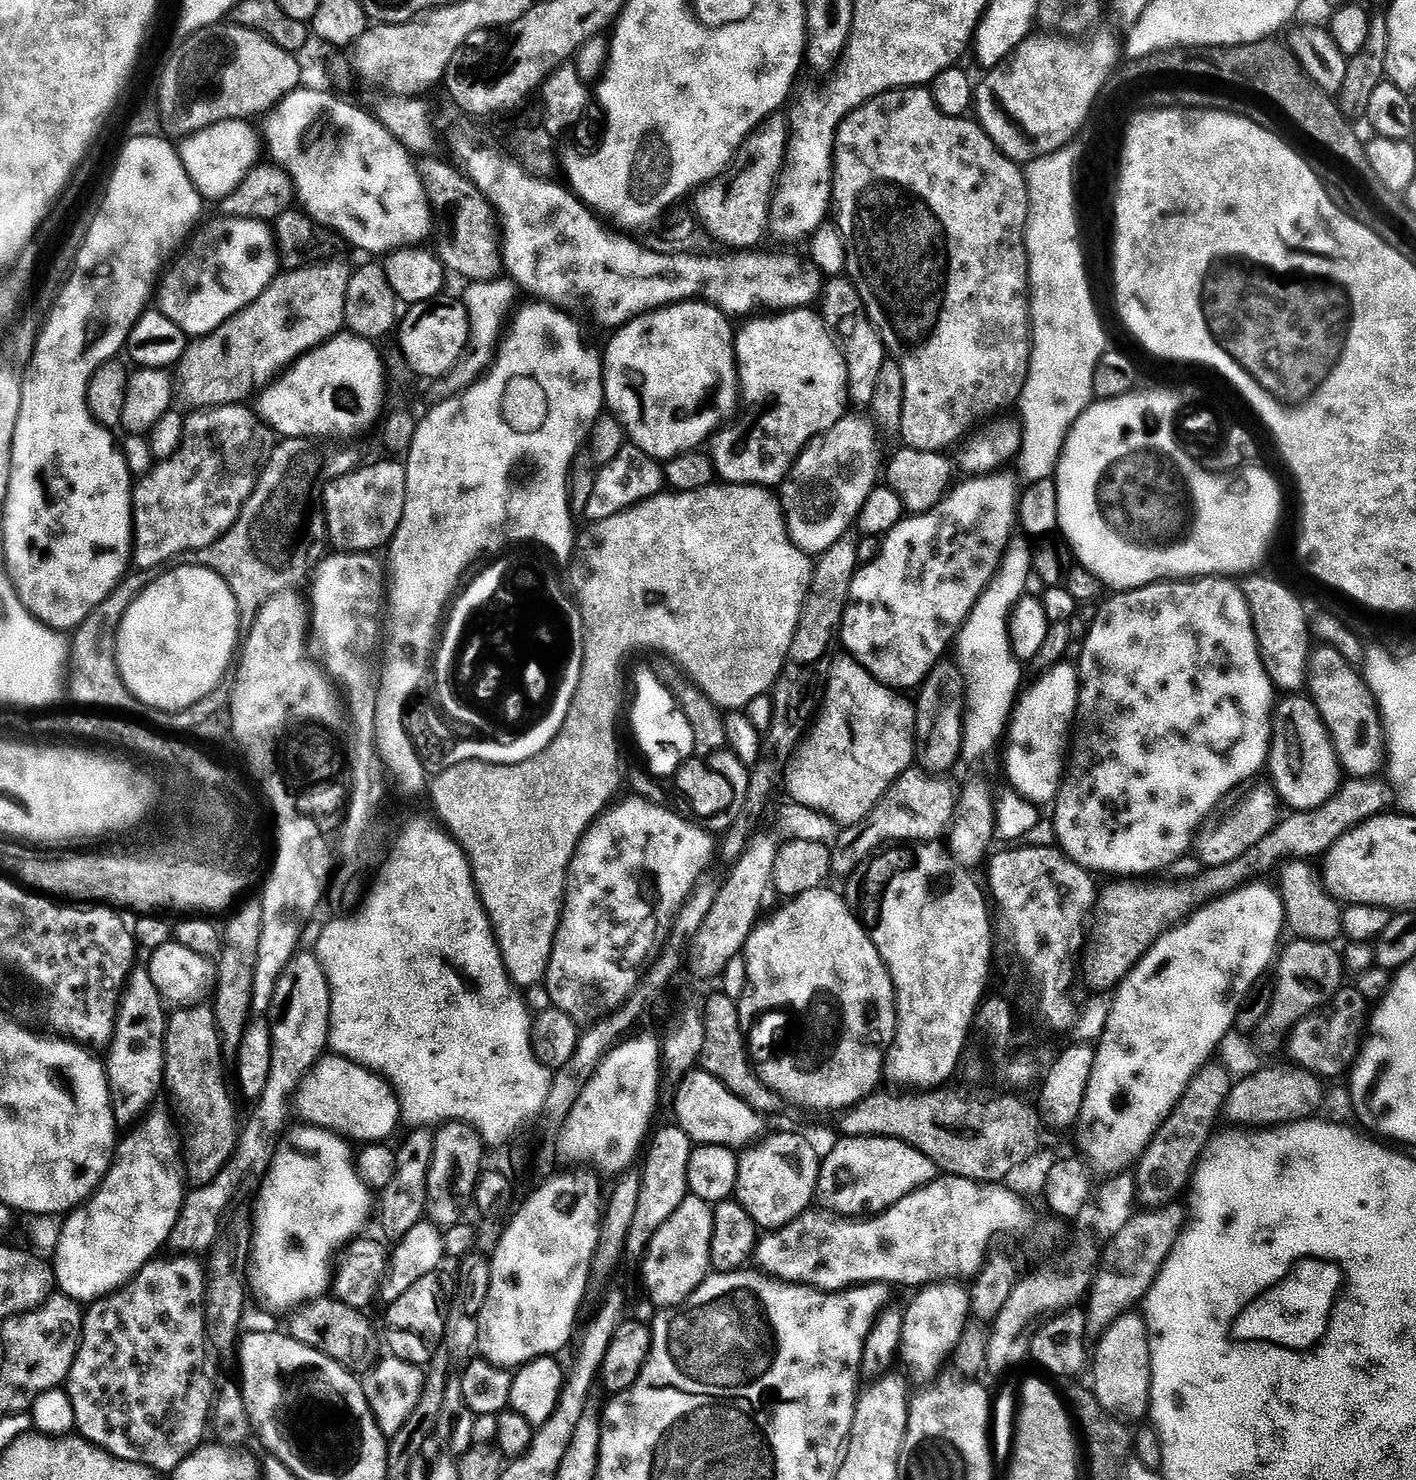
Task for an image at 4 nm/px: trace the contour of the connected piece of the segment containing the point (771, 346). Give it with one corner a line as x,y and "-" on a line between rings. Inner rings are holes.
811,307
760,314
752,319
744,322
749,324
741,328
739,325
735,333
736,373
740,375
744,416
737,415
713,435
710,457
715,475
723,483
758,484
761,488
772,490
787,479
794,458
846,416
844,407
850,404
847,362
837,337
829,331
821,313

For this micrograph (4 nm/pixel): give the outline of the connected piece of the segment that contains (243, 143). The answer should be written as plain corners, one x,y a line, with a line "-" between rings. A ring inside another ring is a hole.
227,120
201,132
193,132
192,135
183,137
179,141
178,151
182,162
186,166
186,174
190,174
194,186
200,191
200,195
205,201
216,200
216,202
222,202
225,200
252,173
252,169
261,163
262,140
257,129
255,127
252,129
252,126
247,120

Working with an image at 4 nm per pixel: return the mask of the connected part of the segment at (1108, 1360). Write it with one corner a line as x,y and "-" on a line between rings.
1129,1310
1125,1312
1124,1315
1116,1317
1116,1321
1113,1322
1097,1340
1100,1341
1098,1341
1097,1344
1095,1341
1094,1355
1090,1360
1090,1373
1092,1372
1092,1381
1090,1381
1090,1387
1092,1391
1096,1393
1098,1402
1103,1408
1105,1408
1106,1411
1113,1414
1121,1414
1120,1412
1125,1412
1126,1415
1132,1416
1135,1414
1135,1412
1147,1413
1149,1411
1150,1401
1152,1399
1152,1367
1150,1366
1150,1342
1148,1341
1148,1327
1146,1326
1143,1315
1136,1310

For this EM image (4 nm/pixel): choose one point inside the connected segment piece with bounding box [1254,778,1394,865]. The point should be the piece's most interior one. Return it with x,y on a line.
1301,835

